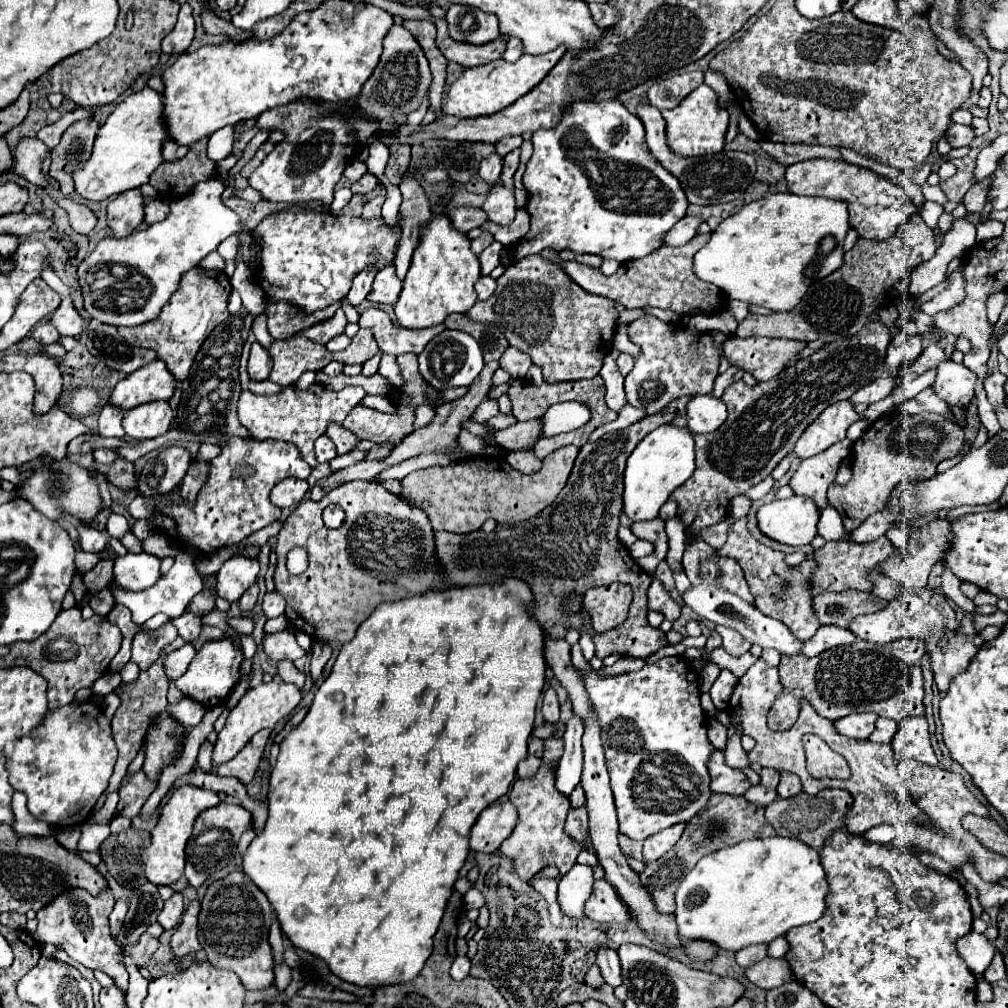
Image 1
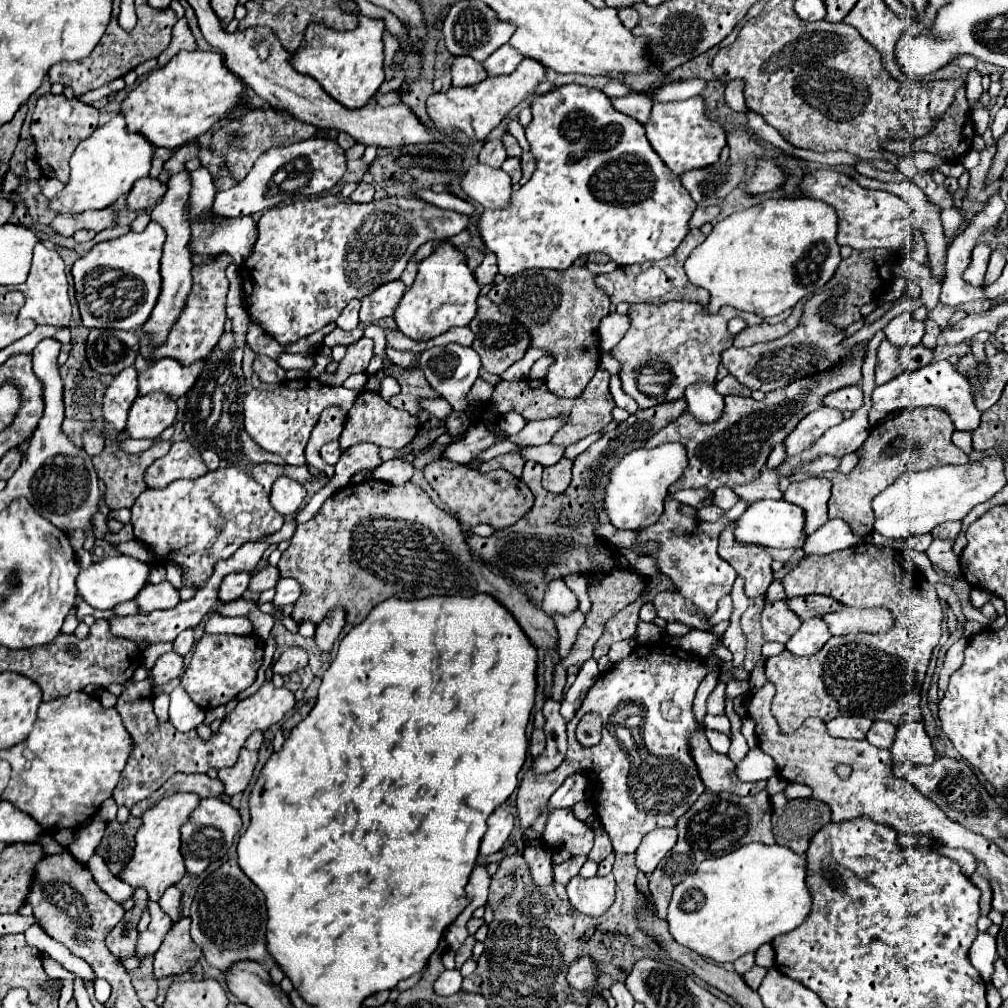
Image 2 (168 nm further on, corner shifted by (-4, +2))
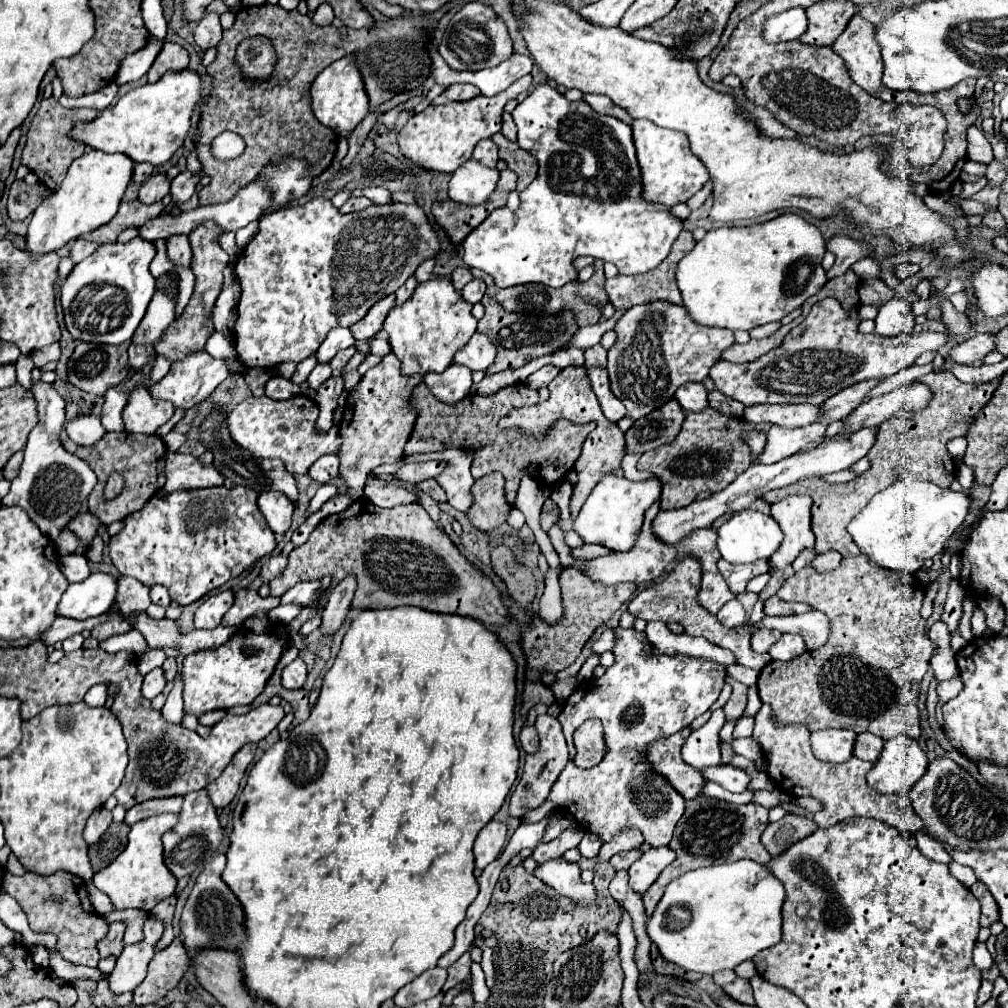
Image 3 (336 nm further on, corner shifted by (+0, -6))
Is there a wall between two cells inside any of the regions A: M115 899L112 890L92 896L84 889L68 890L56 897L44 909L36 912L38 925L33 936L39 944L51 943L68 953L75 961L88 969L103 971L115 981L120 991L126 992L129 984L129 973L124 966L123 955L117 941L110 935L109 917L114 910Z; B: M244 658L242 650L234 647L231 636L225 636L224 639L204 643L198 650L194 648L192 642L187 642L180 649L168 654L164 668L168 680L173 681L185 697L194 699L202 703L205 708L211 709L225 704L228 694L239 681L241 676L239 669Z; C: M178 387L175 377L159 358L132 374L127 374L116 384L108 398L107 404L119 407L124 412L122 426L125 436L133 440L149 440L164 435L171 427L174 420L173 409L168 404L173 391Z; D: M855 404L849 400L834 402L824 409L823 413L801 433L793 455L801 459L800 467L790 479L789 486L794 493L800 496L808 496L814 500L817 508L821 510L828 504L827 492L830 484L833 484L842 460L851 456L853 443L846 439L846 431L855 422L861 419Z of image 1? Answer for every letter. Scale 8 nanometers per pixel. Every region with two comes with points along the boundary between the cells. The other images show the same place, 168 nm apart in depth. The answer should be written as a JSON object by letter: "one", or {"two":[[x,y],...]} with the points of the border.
{"A":"one","B":{"two":[[197,650],[185,670],[173,681]]},"C":{"two":[[167,402],[163,399],[150,400],[133,406],[124,412]]},"D":{"two":[[845,438],[823,450],[801,460]]}}

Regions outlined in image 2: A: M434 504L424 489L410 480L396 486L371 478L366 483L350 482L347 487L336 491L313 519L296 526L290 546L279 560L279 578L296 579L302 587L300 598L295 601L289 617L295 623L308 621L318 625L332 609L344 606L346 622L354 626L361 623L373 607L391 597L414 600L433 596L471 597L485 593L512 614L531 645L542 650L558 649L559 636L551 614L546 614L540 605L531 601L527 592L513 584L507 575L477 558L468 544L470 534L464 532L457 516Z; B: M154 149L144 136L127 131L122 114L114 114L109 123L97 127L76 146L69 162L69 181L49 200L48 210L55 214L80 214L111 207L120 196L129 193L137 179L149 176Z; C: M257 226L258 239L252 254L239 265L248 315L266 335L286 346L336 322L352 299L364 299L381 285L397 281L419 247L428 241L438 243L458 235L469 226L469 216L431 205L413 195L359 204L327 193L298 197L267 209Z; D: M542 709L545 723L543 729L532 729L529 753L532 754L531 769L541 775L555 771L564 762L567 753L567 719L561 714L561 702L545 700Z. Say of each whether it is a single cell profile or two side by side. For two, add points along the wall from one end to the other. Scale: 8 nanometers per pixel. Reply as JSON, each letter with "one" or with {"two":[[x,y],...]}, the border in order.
{"A":"one","B":"one","C":"one","D":{"two":[[543,729],[546,739],[544,748],[539,755],[533,758]]}}

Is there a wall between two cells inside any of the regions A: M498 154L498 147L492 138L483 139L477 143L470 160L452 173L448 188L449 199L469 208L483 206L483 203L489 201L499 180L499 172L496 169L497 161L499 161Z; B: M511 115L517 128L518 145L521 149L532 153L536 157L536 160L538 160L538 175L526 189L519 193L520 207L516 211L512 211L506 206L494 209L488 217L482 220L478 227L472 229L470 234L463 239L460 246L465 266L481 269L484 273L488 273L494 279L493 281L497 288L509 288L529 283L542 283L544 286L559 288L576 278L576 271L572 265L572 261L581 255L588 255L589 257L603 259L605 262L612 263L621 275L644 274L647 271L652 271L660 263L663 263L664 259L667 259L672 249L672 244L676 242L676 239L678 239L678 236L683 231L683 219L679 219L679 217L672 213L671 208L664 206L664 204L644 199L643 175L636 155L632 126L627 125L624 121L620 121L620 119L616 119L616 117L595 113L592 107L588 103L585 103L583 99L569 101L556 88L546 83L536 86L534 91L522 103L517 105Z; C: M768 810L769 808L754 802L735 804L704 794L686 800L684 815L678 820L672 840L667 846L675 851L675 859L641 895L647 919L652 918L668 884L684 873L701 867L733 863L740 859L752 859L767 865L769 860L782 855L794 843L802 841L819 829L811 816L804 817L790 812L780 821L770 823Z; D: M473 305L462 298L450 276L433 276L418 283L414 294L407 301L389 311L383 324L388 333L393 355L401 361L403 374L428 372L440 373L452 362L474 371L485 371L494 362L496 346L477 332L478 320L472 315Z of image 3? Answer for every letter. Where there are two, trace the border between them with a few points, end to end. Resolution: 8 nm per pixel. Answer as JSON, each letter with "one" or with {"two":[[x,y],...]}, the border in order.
{"A":{"two":[[470,158],[483,164],[495,169]]},"B":"one","C":{"two":[[769,822],[761,832],[760,841],[772,857]]},"D":{"two":[[476,332],[452,356],[453,361]]}}

